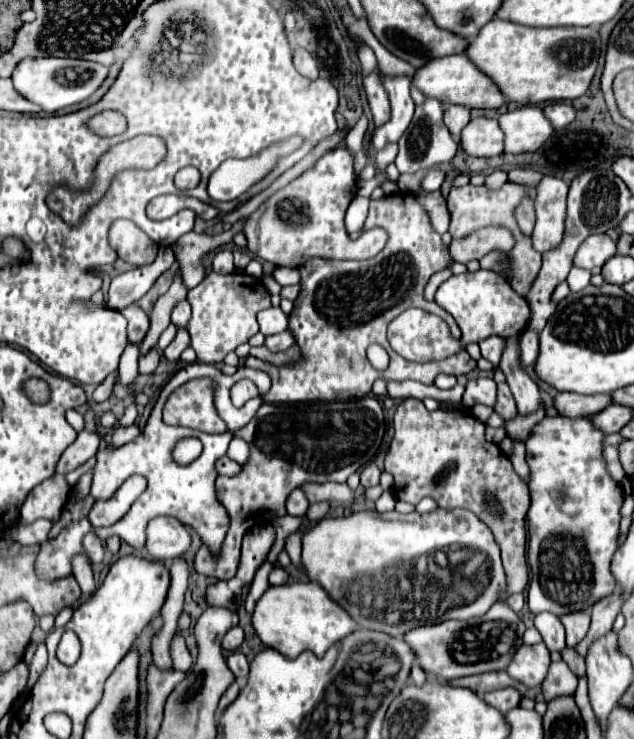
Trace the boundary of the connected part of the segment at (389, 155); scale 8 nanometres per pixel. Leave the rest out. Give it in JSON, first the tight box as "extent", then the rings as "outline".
{"extent":[376,145,398,175],"outline":[[[396,145],[386,147],[384,151],[380,151],[380,155],[376,155],[376,165],[378,165],[378,169],[380,169],[382,175],[386,173],[386,167],[388,167],[390,163],[394,163],[396,155],[398,155],[398,147],[396,147]]]}

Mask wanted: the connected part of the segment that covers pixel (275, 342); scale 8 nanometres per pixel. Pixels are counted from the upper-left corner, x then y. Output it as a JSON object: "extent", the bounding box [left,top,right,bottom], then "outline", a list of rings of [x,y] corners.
{"extent":[264,329,296,351],"outline":[[[286,329],[282,333],[276,333],[276,335],[266,337],[266,343],[264,345],[268,345],[272,351],[286,351],[286,349],[290,349],[290,347],[296,345],[296,339],[294,339],[292,331]]]}

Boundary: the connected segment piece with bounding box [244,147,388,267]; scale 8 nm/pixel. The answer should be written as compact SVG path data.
M346 147L324 153L308 171L278 189L266 203L246 217L244 235L248 249L262 261L282 267L298 267L312 257L324 259L372 259L388 241L378 229L364 231L356 241L348 237L344 213L356 193L354 157Z

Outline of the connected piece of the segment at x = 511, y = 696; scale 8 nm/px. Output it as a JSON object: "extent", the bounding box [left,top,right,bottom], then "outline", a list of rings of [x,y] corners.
{"extent":[484,689,520,713],"outline":[[[498,689],[498,691],[488,691],[484,693],[484,701],[492,707],[498,707],[498,711],[508,713],[510,709],[518,707],[520,703],[520,693],[516,689]]]}

